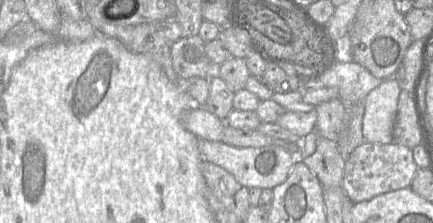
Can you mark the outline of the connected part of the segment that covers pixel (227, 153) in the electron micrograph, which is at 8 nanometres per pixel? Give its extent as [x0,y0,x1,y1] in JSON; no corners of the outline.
[198,139,294,189]

